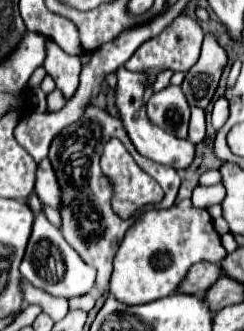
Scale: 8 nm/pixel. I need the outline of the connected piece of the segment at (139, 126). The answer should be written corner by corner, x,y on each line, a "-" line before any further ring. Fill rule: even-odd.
119,68
117,70
117,78
119,78
119,86
117,86
117,108
121,114
121,120
125,124
125,130
129,132
131,142
135,144
137,152
149,160
155,160
163,166
171,166
175,170
185,170
191,166
193,158
195,158
195,146
189,140
181,140
161,128
157,128
155,124
151,124
151,120
145,114
145,104
149,100
149,96
153,94
153,84
149,84
149,76
145,72
129,72
127,68

